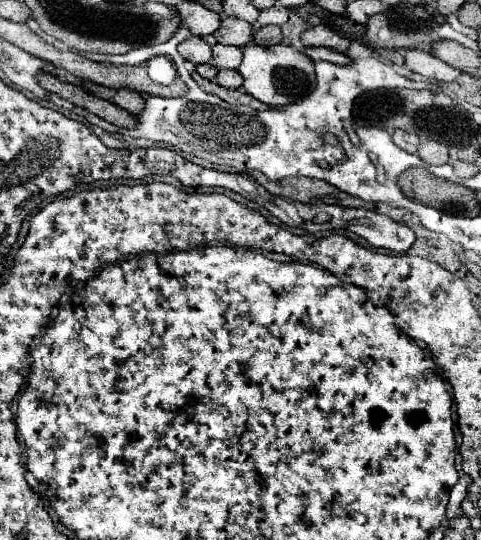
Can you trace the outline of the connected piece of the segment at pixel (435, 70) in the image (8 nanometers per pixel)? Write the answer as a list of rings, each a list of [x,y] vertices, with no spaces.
[[[405,50],[405,64],[421,74],[427,80],[437,80],[437,82],[453,82],[459,78],[459,70],[455,70],[453,66],[445,64],[443,60],[435,58],[429,52],[423,50]]]

